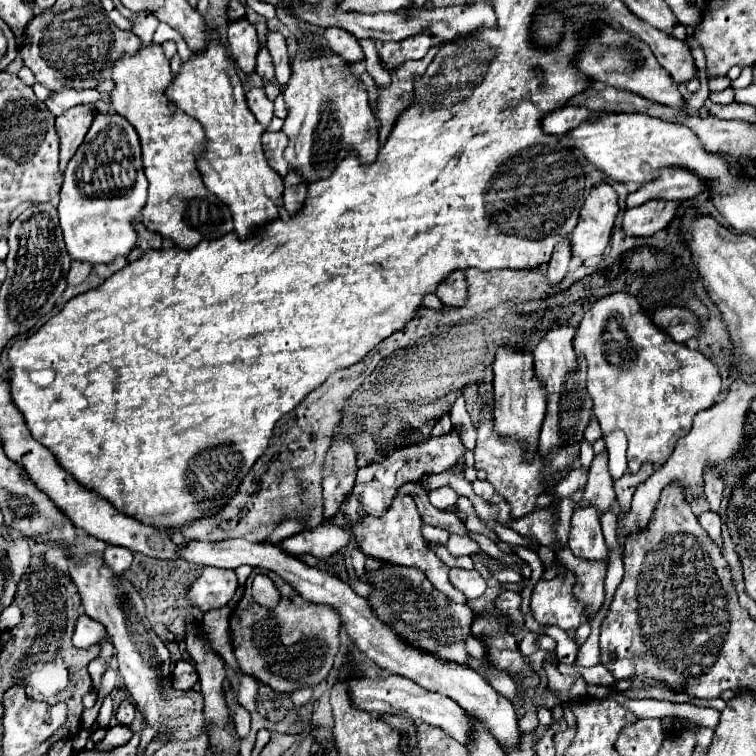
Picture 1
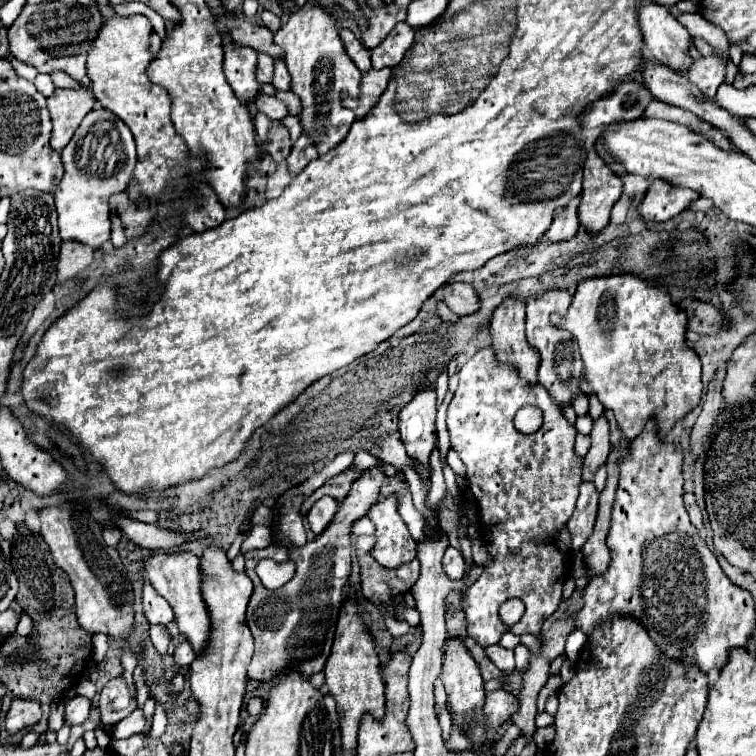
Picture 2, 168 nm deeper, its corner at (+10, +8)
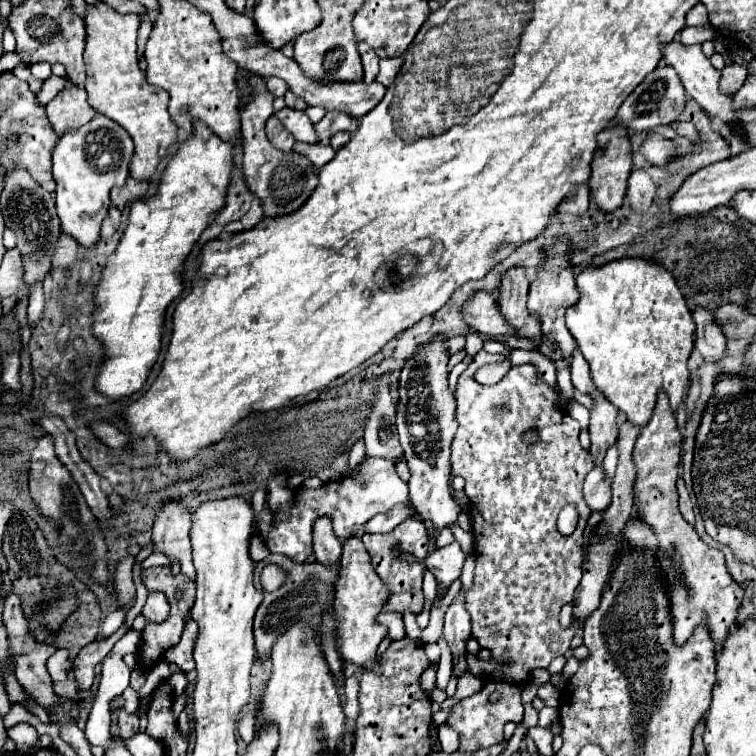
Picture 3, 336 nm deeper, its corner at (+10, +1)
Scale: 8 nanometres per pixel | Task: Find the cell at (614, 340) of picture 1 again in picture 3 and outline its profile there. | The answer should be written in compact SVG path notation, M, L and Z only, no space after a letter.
M616 259L600 267L584 267L576 275L576 283L580 289L580 299L576 305L566 309L566 325L590 365L594 385L608 397L608 401L626 413L630 423L640 427L650 421L658 391L666 391L670 405L676 411L690 385L690 371L686 363L694 349L696 323L670 271L666 271L662 263L654 259Z

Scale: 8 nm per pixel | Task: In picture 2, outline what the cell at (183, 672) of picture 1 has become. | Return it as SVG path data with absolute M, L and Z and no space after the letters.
M182 642L180 646L176 646L176 650L174 650L174 666L176 668L188 668L194 658L196 658L196 654L188 642Z

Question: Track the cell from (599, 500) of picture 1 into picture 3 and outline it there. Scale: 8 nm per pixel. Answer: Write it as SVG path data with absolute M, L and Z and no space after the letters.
M598 389L590 393L594 407L590 411L590 455L594 465L602 465L608 447L618 439L618 409Z

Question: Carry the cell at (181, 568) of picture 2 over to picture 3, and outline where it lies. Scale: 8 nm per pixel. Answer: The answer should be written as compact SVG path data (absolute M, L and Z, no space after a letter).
M170 499L158 509L154 517L152 543L156 545L156 551L166 553L168 559L180 559L184 575L196 577L192 565L190 525L192 525L190 511L182 503Z

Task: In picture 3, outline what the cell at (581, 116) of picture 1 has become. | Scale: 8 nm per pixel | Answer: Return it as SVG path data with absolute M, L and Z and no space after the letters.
M660 65L628 95L628 99L618 109L618 115L612 121L612 125L624 125L630 131L648 131L658 125L674 123L678 115L686 109L686 103L688 103L688 97L678 73L670 65Z

